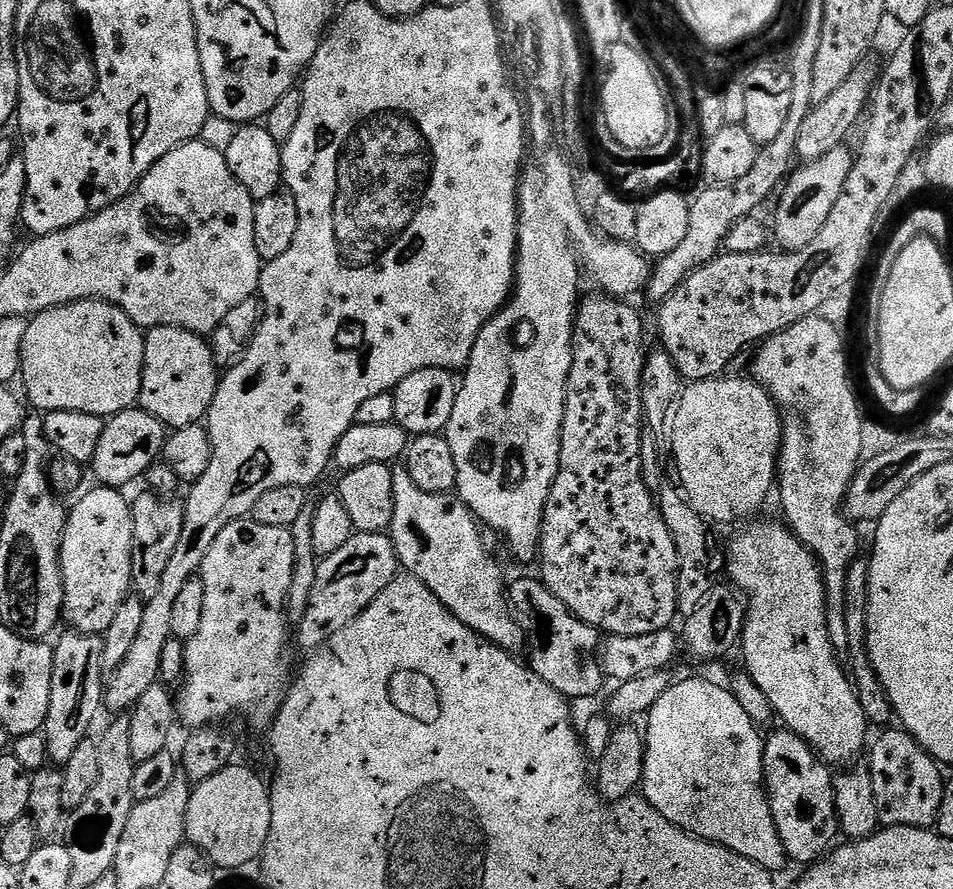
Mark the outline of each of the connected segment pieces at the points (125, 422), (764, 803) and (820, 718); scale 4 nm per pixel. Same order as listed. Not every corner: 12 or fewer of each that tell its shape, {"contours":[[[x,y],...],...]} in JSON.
{"contours":[[[130,407],[105,423],[90,465],[123,489],[161,459],[165,426]],[[727,687],[646,714],[642,795],[779,873],[764,741]],[[791,528],[727,549],[739,643],[787,731],[855,765],[870,721]]]}

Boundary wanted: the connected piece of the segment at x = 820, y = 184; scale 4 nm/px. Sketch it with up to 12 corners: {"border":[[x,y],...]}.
{"border":[[841,146],[801,163],[775,201],[774,240],[810,246],[852,169]]}

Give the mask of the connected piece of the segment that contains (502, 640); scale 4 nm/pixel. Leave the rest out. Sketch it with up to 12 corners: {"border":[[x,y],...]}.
{"border":[[392,468],[400,567],[503,652],[526,633],[463,500]]}

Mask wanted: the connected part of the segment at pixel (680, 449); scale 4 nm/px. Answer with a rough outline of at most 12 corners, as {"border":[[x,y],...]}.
{"border":[[755,379],[697,380],[670,417],[683,495],[716,524],[778,480],[782,413]]}

